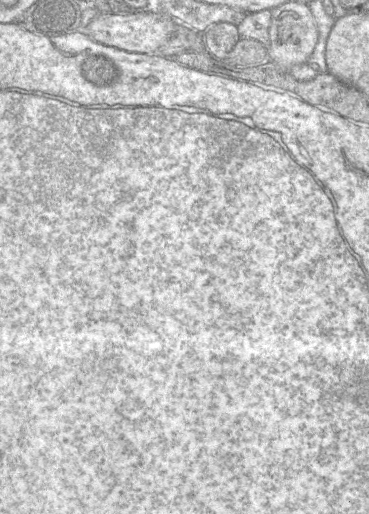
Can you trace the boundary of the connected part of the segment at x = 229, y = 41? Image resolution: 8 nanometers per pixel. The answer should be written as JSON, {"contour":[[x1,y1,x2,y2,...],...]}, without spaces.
{"contour":[[217,22,202,32,205,50,217,59,225,59,241,38,237,25]]}

